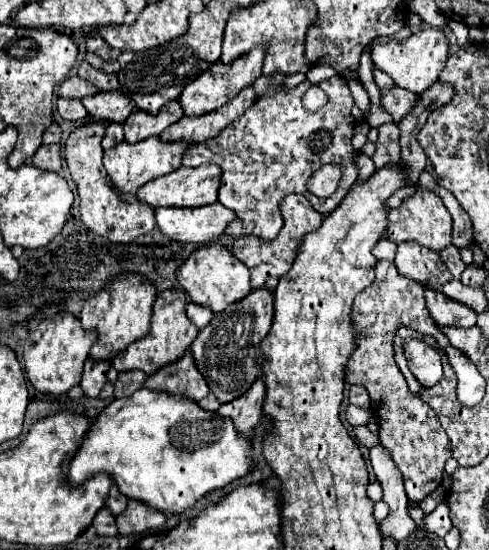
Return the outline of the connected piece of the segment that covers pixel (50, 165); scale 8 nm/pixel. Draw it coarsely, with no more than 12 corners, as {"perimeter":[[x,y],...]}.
{"perimeter":[[41,145],[33,165],[45,171],[61,169],[59,145]]}

